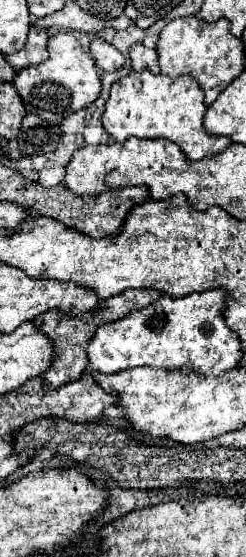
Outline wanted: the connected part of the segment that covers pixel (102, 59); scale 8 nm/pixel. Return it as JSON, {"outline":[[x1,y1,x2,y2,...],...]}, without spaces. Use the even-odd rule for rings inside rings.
{"outline":[[100,37,90,41,90,55,96,61,96,67,100,67,102,71,116,71,116,69,122,69,124,65,122,53]]}

